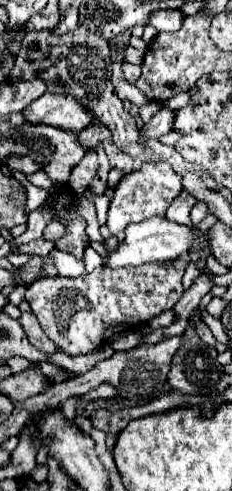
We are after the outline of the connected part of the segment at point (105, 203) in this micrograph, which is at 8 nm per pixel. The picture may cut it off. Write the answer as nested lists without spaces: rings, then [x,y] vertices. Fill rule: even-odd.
[[[85,191],[84,195],[94,203],[99,224],[101,225],[106,224],[107,212],[110,205],[110,198],[108,197],[108,195],[107,194],[90,195],[88,191]]]

